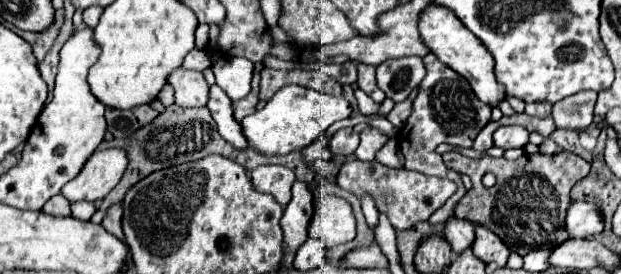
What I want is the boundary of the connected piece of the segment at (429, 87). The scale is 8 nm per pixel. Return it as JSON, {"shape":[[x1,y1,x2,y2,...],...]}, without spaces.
{"shape":[[429,52,423,58,423,62,425,62,425,68,427,68,427,76,423,78,423,82,419,86,419,94,413,102,411,116,407,118,407,122,403,124,403,128,397,134,397,142,399,142,401,152,405,156,405,168,407,170,423,172,423,174,429,174,429,176,443,176,443,178,449,178,457,184,457,192,451,196,451,200,447,200,429,218,431,224,443,224,453,214,453,208,461,200,461,196,465,194,465,188,463,188,463,182,461,182,459,174,443,164,443,160,435,152,435,148,439,144,471,148,473,138,491,120,491,106,487,106,485,102,479,102,479,98,475,98,475,92,471,90,469,82,461,74,451,70,449,66,439,62,435,54]]}

